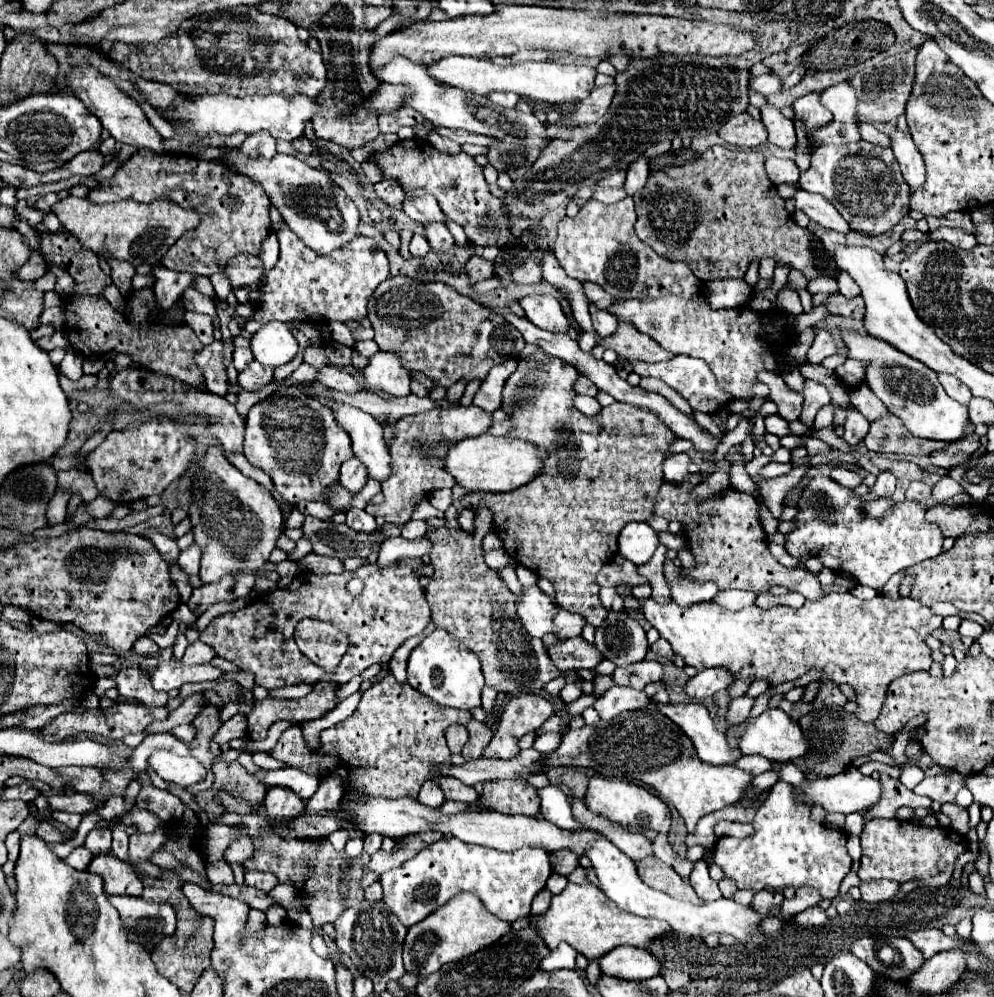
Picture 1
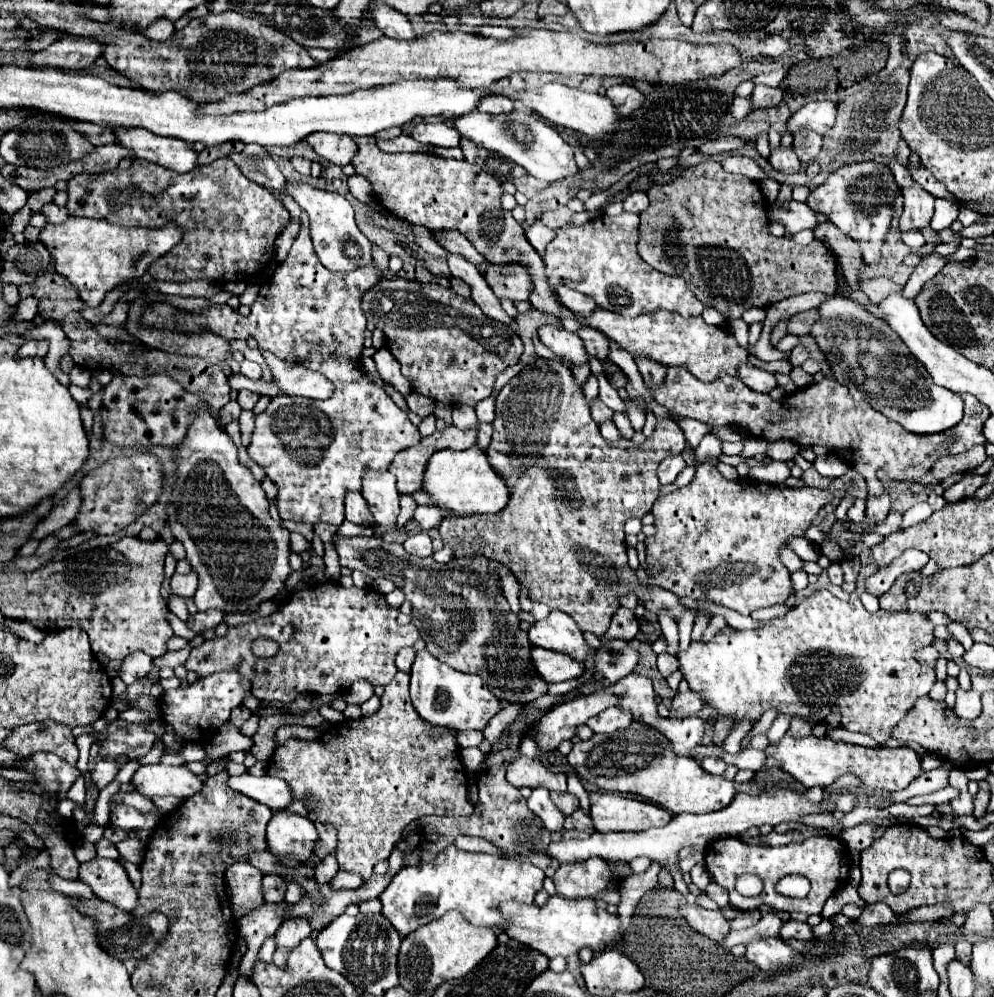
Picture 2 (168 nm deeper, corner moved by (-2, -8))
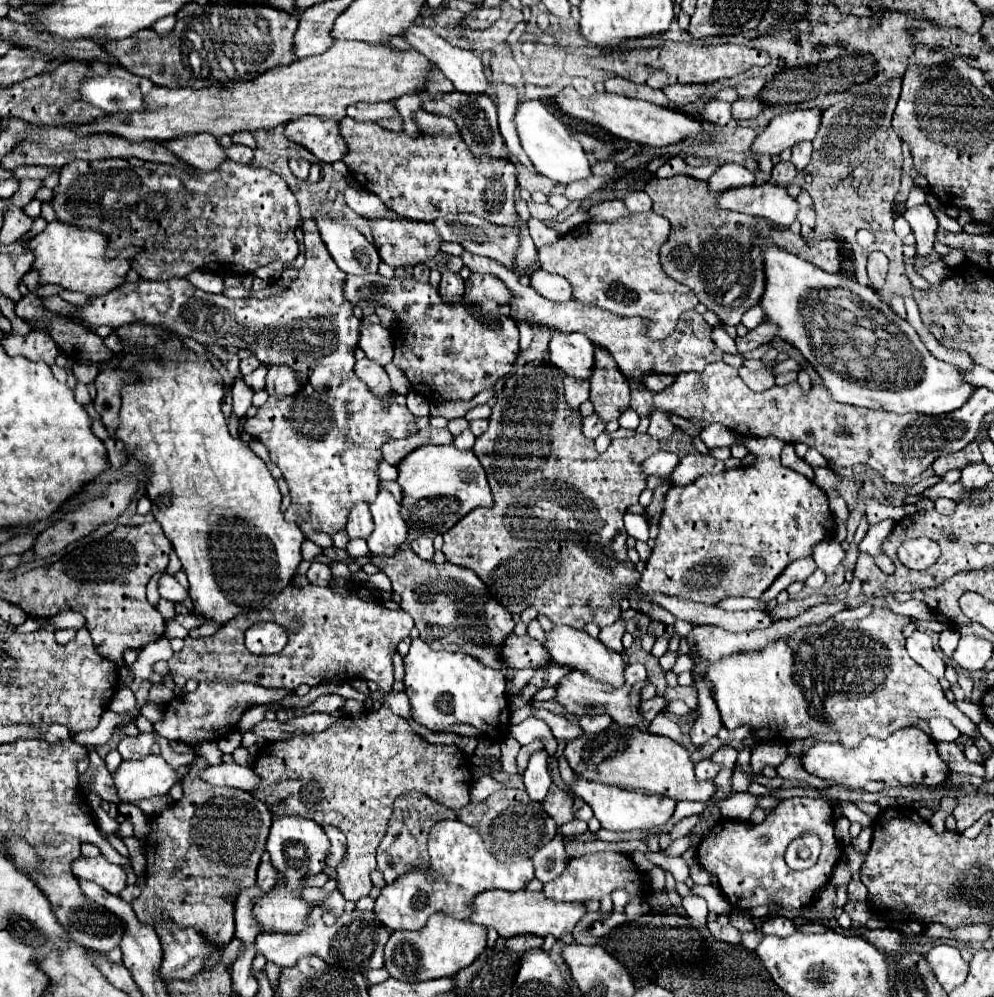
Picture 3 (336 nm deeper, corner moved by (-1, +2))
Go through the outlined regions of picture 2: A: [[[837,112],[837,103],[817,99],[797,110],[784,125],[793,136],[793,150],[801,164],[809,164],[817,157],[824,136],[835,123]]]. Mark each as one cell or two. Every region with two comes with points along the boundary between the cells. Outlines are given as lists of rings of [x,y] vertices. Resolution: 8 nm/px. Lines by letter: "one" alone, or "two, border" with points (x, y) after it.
A: two, border (791, 133), (806, 127), (823, 136)

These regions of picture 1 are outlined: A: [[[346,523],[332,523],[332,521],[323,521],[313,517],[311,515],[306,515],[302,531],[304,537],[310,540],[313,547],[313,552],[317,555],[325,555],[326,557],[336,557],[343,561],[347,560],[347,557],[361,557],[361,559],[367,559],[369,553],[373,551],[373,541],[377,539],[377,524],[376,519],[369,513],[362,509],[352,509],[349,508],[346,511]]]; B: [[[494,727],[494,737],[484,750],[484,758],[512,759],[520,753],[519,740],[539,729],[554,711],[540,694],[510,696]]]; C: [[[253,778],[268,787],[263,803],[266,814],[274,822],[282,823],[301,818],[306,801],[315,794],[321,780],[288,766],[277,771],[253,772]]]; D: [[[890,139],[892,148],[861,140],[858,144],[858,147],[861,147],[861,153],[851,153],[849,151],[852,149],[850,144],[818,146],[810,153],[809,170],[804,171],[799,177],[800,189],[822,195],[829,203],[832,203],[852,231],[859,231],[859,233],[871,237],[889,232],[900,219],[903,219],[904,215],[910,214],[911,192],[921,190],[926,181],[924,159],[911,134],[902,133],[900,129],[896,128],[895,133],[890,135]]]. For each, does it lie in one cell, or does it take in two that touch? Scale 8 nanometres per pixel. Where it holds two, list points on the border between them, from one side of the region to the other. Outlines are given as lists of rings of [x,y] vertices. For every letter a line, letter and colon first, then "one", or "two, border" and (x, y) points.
A: two, border (345, 524), (359, 531), (375, 531)
B: one
C: two, border (268, 788), (278, 785), (284, 786), (305, 802)
D: two, border (892, 148), (901, 177), (911, 191)

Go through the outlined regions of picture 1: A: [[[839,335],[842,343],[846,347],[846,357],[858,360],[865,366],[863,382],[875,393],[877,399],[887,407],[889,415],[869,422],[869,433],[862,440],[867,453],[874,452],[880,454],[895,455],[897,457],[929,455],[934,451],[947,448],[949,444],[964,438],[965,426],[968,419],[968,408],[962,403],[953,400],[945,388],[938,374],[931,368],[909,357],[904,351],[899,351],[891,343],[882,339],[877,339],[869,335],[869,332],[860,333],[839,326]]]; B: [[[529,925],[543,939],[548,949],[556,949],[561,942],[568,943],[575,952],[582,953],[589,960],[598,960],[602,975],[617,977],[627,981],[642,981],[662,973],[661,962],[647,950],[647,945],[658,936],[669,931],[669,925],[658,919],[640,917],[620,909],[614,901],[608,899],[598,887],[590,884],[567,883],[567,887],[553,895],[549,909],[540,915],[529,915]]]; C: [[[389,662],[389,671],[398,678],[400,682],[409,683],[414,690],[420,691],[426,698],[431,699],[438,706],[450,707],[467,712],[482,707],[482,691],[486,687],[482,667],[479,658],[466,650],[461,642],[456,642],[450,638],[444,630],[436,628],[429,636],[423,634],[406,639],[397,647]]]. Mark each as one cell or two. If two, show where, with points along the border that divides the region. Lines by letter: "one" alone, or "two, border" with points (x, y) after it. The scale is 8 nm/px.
A: two, border (890, 414), (893, 414), (912, 435), (950, 443)
B: two, border (646, 948), (621, 944), (614, 946), (598, 960)
C: two, border (424, 637), (409, 654), (405, 669), (406, 681)

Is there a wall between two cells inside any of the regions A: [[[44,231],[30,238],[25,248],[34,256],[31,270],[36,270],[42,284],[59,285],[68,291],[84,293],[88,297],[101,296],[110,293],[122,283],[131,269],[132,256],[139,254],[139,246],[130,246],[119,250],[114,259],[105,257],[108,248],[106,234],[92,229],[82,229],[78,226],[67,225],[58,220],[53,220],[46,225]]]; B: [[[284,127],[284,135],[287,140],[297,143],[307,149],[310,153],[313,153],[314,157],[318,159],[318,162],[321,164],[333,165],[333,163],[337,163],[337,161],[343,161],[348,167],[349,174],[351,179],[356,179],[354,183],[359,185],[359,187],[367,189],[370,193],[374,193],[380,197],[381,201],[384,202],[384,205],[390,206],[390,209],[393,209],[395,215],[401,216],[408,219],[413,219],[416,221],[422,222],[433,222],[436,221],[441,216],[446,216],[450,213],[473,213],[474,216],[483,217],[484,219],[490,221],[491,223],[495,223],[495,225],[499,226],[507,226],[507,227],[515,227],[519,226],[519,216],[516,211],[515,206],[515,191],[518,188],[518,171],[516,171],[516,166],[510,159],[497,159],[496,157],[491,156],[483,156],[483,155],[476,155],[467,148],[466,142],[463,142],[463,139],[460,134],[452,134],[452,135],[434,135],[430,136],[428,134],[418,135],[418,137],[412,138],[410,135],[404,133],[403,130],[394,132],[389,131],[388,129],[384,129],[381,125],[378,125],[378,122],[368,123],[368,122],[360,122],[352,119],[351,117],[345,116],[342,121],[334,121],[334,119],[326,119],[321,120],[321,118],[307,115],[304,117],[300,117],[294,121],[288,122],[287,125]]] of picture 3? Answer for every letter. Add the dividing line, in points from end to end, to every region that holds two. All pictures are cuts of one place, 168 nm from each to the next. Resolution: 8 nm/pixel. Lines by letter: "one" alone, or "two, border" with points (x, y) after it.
A: one
B: two, border (339, 122), (339, 134), (347, 147), (341, 159)

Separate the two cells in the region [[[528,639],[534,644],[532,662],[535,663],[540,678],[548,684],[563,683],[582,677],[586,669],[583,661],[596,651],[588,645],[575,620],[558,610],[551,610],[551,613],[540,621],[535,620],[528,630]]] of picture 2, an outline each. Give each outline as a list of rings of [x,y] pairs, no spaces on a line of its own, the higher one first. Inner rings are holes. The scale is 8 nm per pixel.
[[[551,610],[540,621],[535,620],[528,630],[528,639],[536,647],[560,651],[576,661],[584,661],[596,651],[588,645],[575,620],[558,610]]]
[[[534,646],[531,659],[540,678],[548,684],[579,679],[586,669],[583,661],[576,661],[560,651],[543,650],[543,647]]]

